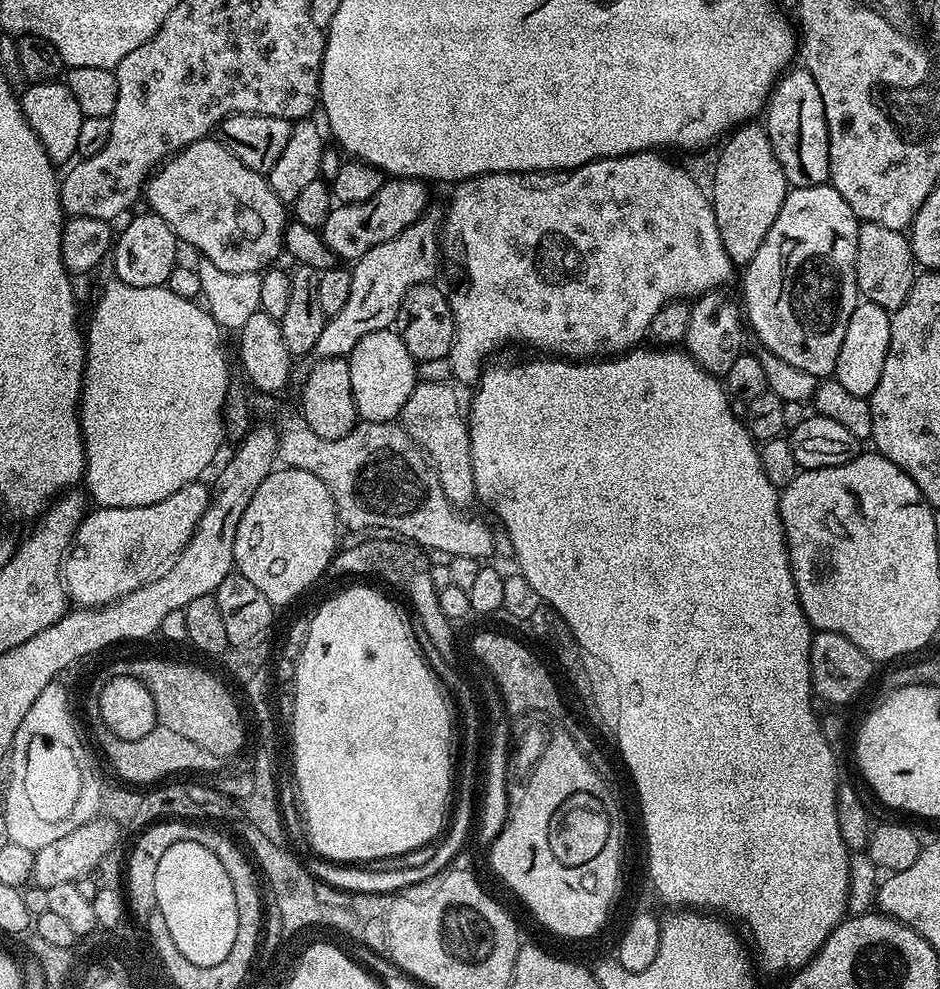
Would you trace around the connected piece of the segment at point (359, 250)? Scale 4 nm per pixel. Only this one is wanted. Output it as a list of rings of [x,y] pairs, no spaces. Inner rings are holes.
[[[388,178],[377,193],[361,204],[337,203],[326,218],[322,235],[326,246],[333,254],[344,262],[355,262],[366,254],[366,250],[374,250],[382,242],[390,242],[406,226],[410,226],[425,215],[428,204],[429,185],[422,180],[406,180]]]

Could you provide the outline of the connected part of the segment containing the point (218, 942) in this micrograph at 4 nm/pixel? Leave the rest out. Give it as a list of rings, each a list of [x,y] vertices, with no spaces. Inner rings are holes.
[[[174,842],[174,846],[170,846],[170,850],[166,850],[166,854],[162,854],[162,858],[158,862],[158,870],[154,870],[154,894],[152,900],[156,908],[160,911],[160,916],[164,919],[162,922],[163,931],[172,939],[174,946],[178,946],[182,950],[182,955],[187,960],[196,960],[196,964],[200,966],[218,966],[218,962],[222,962],[226,958],[226,954],[230,954],[230,946],[234,946],[234,934],[238,934],[238,906],[234,906],[234,886],[230,882],[230,874],[226,874],[226,866],[222,866],[222,862],[218,862],[218,858],[208,845],[199,844],[198,842]]]

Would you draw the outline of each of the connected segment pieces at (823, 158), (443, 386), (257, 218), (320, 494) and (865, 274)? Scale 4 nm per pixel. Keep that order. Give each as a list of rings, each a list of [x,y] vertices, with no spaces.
[[[792,66],[781,75],[766,105],[767,116],[770,146],[789,185],[792,188],[805,188],[829,183],[830,134],[826,126],[826,110],[822,106],[822,94],[818,94],[818,85],[808,68]]]
[[[420,380],[414,386],[410,398],[406,398],[406,406],[402,406],[398,423],[428,457],[438,482],[442,482],[442,494],[446,494],[451,504],[464,510],[469,507],[468,503],[476,500],[474,466],[470,454],[466,412],[462,404],[460,408],[460,400],[452,387],[451,383]]]
[[[205,138],[186,146],[181,152],[168,157],[151,176],[148,177],[143,189],[143,199],[148,199],[151,211],[170,230],[181,245],[189,244],[197,248],[199,255],[218,268],[230,274],[246,274],[267,269],[273,263],[276,255],[281,255],[284,247],[284,230],[286,219],[286,204],[274,194],[268,185],[267,175],[263,172],[250,170],[226,146],[222,146],[215,138]]]
[[[279,467],[267,476],[246,506],[235,535],[235,569],[271,600],[288,600],[310,580],[325,575],[335,555],[339,516],[332,491],[317,475]]]
[[[861,223],[856,255],[856,286],[867,303],[882,306],[890,314],[896,312],[902,302],[906,302],[917,275],[918,265],[912,258],[912,245],[904,232],[890,230],[890,226]]]

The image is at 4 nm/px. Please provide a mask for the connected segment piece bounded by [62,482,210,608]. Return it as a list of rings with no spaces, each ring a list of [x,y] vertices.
[[[197,482],[150,506],[89,511],[76,528],[62,565],[69,601],[81,608],[101,608],[147,584],[184,551],[202,514],[206,514],[209,495],[209,485]]]

